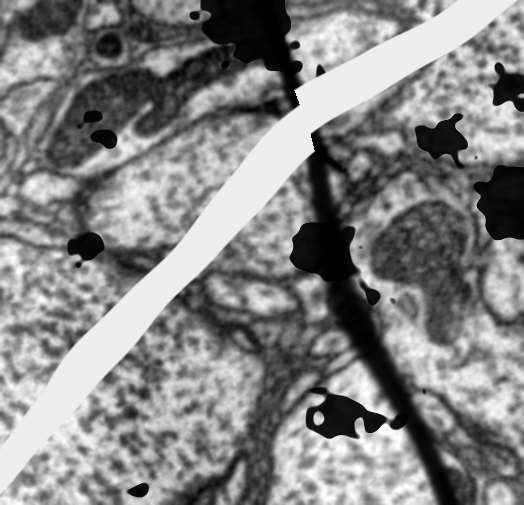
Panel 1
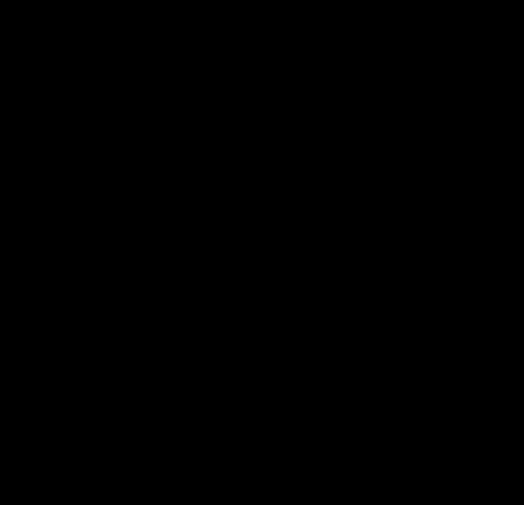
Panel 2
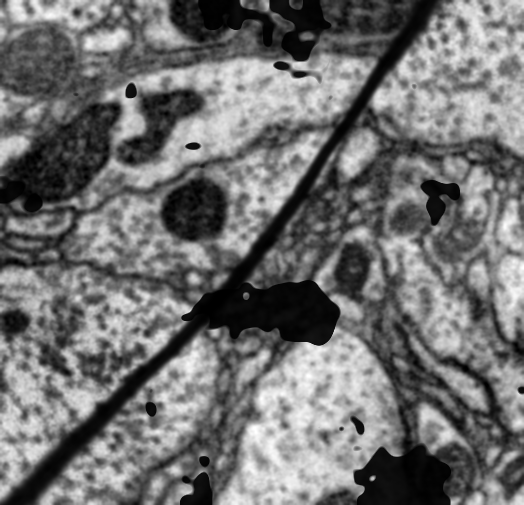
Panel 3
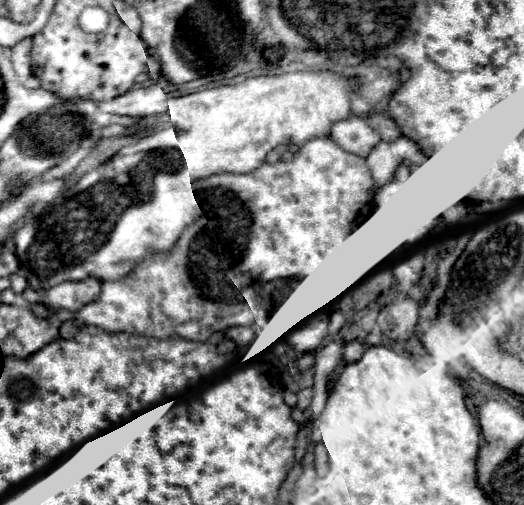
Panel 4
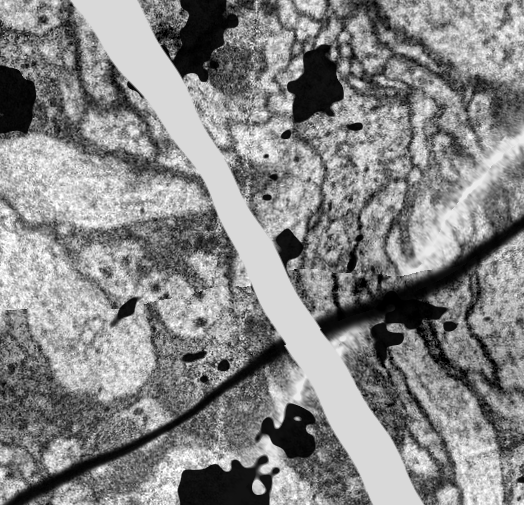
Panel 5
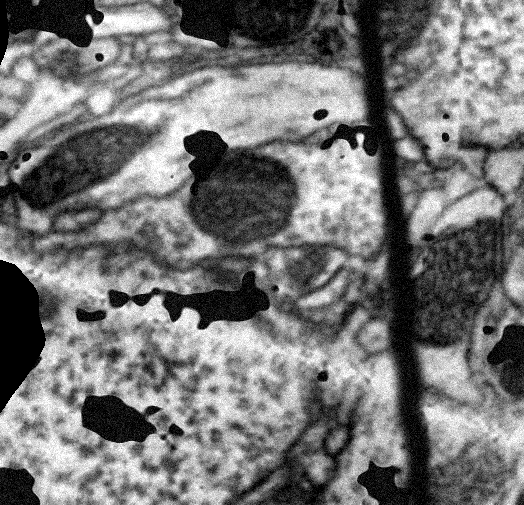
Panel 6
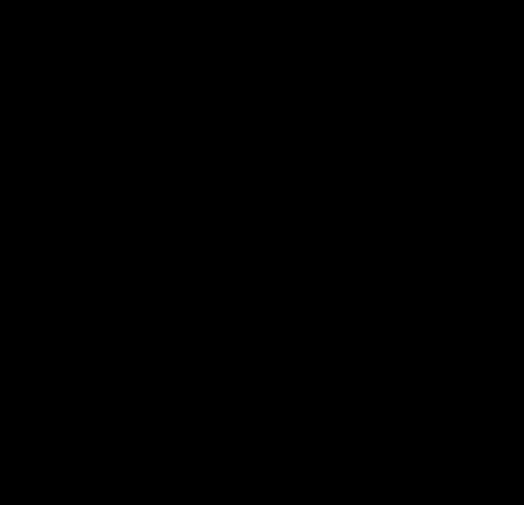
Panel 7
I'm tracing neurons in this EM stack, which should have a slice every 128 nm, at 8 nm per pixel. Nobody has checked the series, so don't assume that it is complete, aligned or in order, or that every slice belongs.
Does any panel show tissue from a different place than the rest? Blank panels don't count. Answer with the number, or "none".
5

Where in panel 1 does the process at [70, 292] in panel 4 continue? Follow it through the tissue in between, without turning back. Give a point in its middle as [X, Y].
[40, 189]

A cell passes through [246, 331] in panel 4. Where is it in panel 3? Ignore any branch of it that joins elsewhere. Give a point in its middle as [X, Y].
[194, 281]

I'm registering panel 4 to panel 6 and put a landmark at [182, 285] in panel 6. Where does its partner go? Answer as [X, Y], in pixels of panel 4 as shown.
[190, 359]

